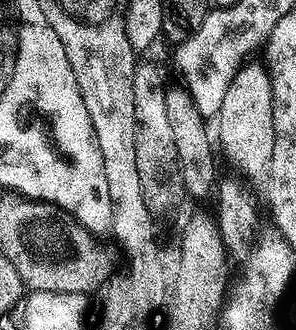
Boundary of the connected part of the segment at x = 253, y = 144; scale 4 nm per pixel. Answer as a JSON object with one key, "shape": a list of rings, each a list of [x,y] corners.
{"shape":[[[262,62],[243,64],[236,78],[232,78],[232,86],[228,86],[228,91],[224,94],[224,102],[220,102],[220,110],[216,117],[217,143],[221,149],[223,146],[242,167],[269,169],[274,145],[273,109],[270,69]]]}

